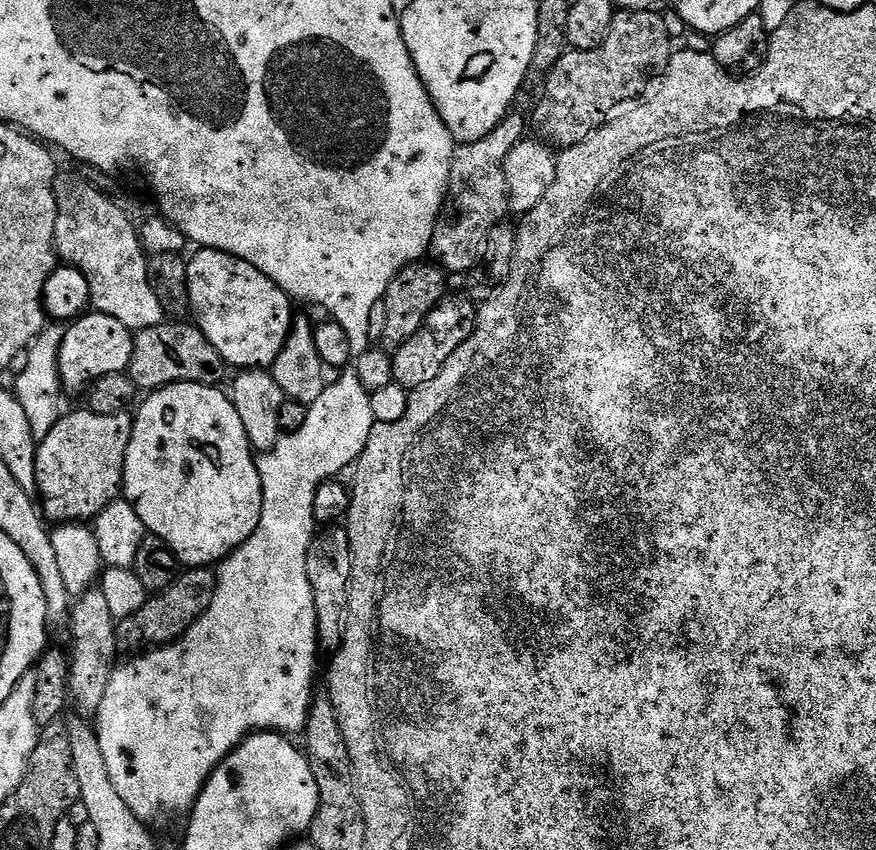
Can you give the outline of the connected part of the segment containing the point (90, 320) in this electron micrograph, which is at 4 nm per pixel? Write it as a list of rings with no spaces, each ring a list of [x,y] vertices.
[[[95,310],[68,324],[68,333],[60,347],[60,380],[65,393],[83,393],[93,380],[115,372],[127,373],[134,354],[133,329],[122,326],[118,318],[110,318]]]

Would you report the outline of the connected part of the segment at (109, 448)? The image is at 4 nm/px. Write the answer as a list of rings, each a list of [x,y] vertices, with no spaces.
[[[68,410],[61,415],[54,430],[39,441],[36,492],[42,501],[43,515],[49,521],[56,524],[92,522],[118,499],[124,486],[124,463],[130,446],[132,421],[128,412],[94,414],[87,410]]]

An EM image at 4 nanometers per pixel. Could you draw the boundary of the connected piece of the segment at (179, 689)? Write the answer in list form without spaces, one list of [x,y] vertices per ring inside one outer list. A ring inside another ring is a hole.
[[[348,370],[336,381],[329,383],[318,402],[308,405],[306,422],[297,432],[281,435],[278,443],[268,452],[259,453],[256,465],[262,482],[262,518],[258,530],[240,548],[235,548],[231,556],[227,556],[216,572],[216,593],[214,602],[210,602],[210,610],[190,626],[180,639],[163,648],[153,648],[143,654],[136,654],[133,660],[117,663],[112,670],[112,677],[106,688],[106,696],[102,700],[98,713],[98,735],[102,746],[102,758],[106,758],[106,770],[110,770],[110,782],[114,782],[114,790],[122,797],[122,802],[134,810],[139,820],[153,822],[159,816],[172,816],[175,812],[187,813],[196,804],[200,791],[210,778],[214,769],[253,732],[279,732],[281,734],[303,733],[308,724],[308,710],[312,707],[314,691],[312,679],[316,676],[316,611],[314,610],[314,594],[310,590],[310,578],[306,578],[306,554],[310,550],[312,537],[318,531],[314,514],[314,494],[318,486],[329,483],[343,468],[351,469],[359,460],[366,442],[370,438],[370,430],[377,424],[372,409],[372,393],[366,391],[362,382],[358,382],[355,371]]]

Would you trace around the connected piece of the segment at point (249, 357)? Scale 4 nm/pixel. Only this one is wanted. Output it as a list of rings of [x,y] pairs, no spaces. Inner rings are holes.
[[[200,248],[188,260],[188,293],[190,294],[190,312],[194,323],[201,334],[208,339],[210,346],[218,350],[225,365],[236,367],[236,370],[268,370],[278,358],[282,346],[292,329],[294,319],[294,301],[262,270],[250,266],[234,254],[222,250]]]

